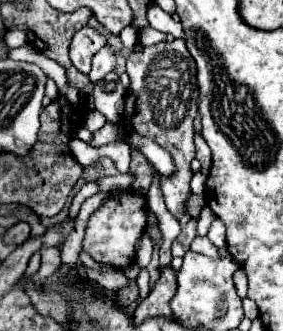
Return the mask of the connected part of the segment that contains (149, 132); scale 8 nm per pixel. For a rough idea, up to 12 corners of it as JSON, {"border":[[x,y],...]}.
{"border":[[182,38],[130,52],[124,128],[174,160],[160,176],[184,256],[196,154],[196,64]]}

